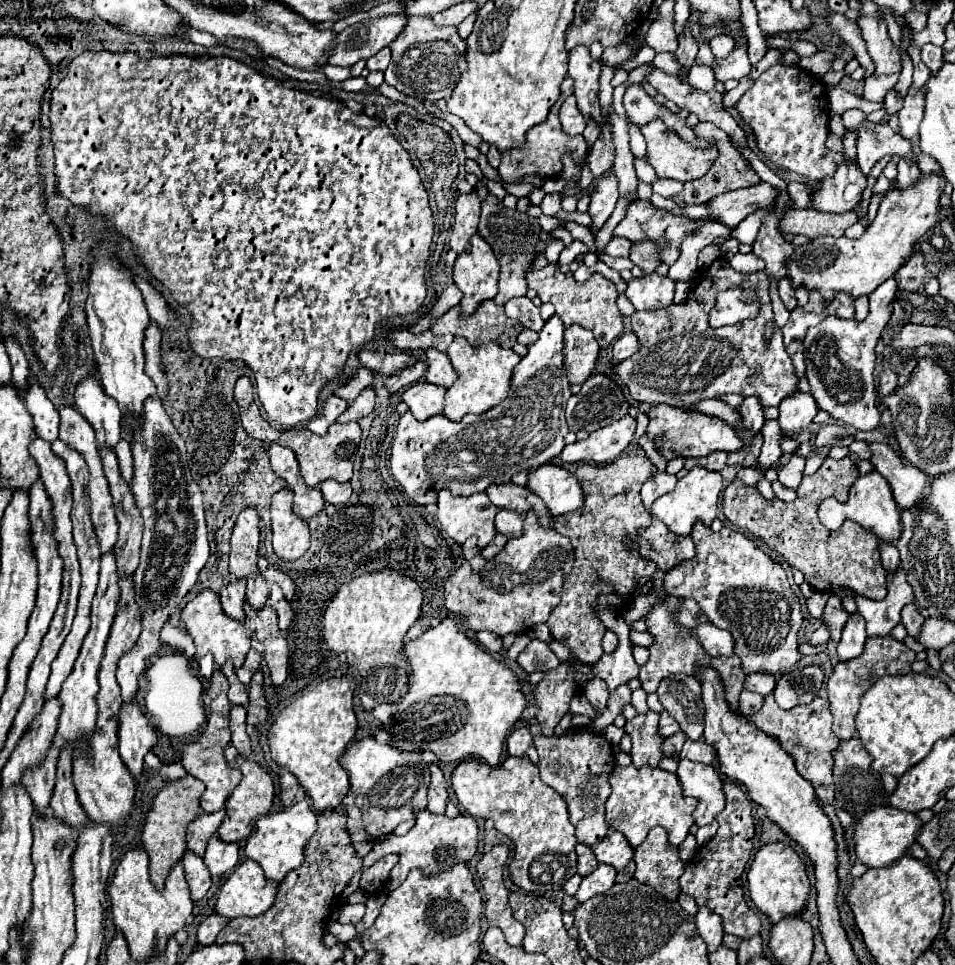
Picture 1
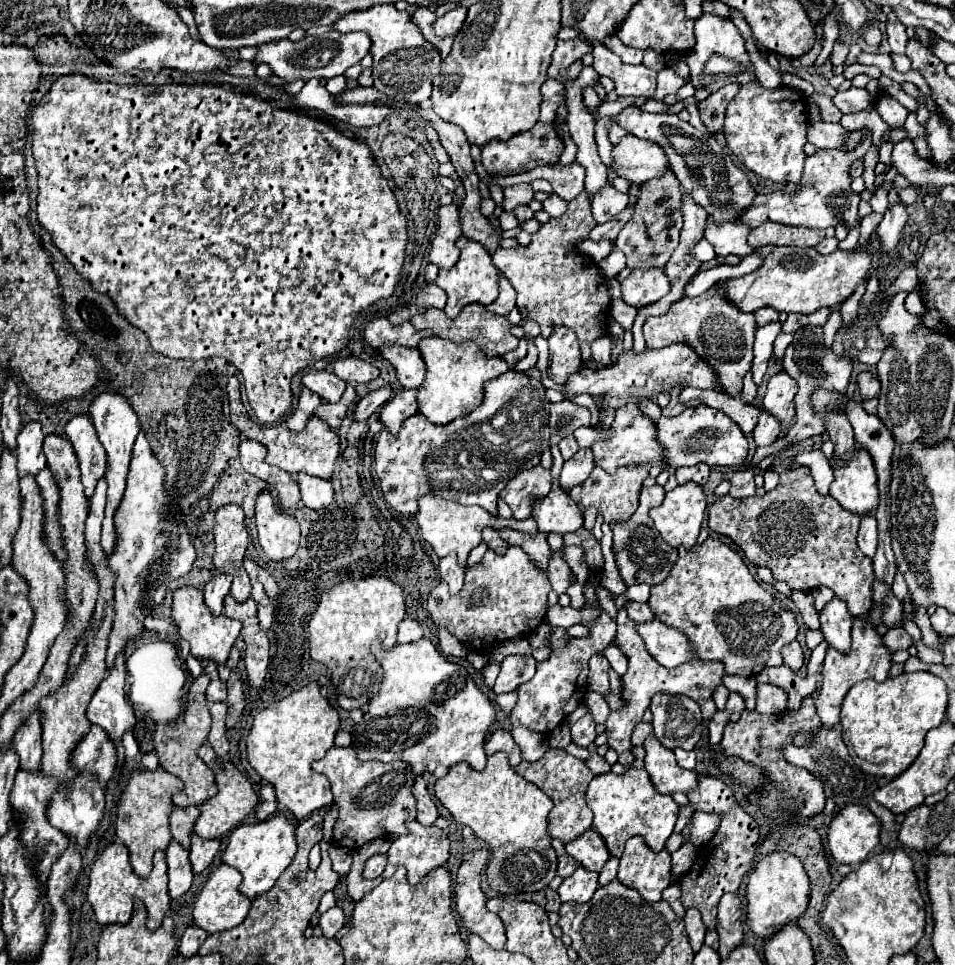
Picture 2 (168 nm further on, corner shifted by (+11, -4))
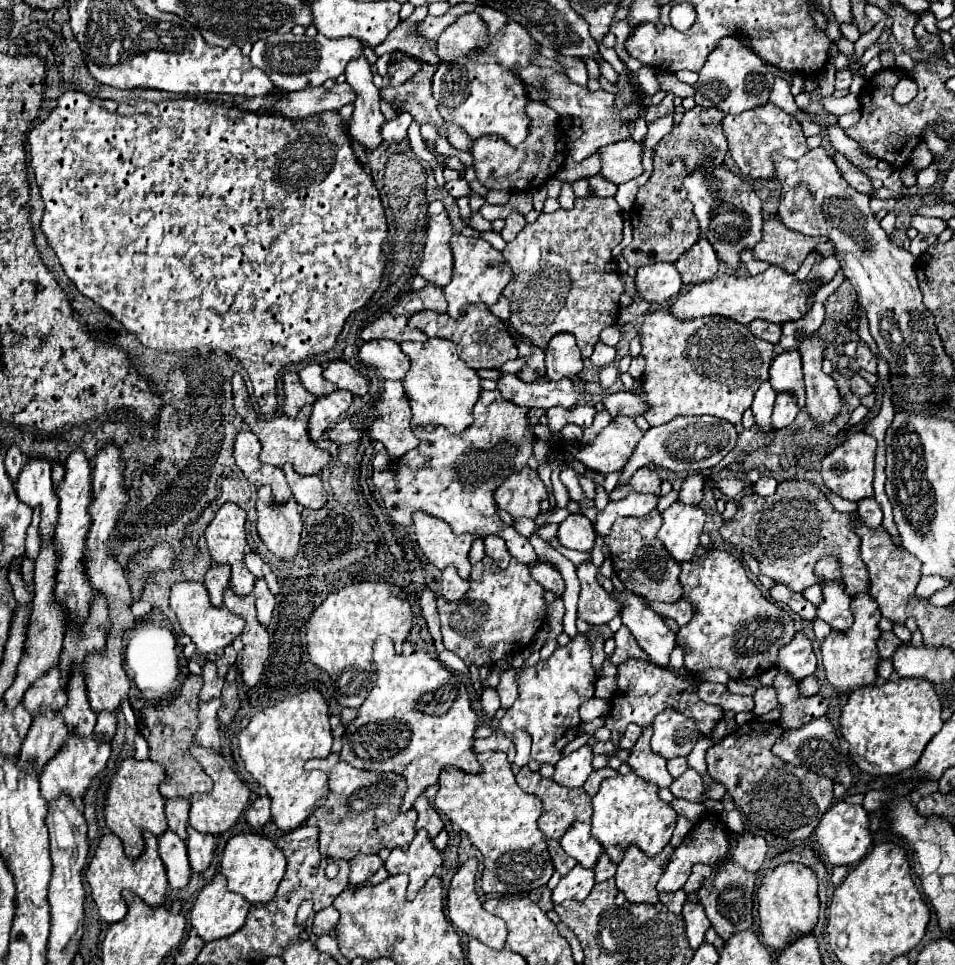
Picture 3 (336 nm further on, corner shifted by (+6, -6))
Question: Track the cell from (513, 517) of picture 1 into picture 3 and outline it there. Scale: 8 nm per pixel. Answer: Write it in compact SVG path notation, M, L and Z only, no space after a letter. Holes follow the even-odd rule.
M489 535L489 537L483 539L483 543L485 543L485 553L487 553L501 569L505 569L505 567L509 565L509 559L511 559L511 555L509 555L509 551L507 551L507 547L505 547L505 541L503 541L501 537L497 537L497 535Z

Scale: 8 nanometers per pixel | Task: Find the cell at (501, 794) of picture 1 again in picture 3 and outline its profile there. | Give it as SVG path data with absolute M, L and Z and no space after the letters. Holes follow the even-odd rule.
M479 753L479 761L483 763L483 771L477 775L455 767L447 767L441 773L435 807L459 825L483 853L481 889L485 893L515 895L547 885L555 867L547 851L547 839L537 827L541 801L537 801L537 795L521 791L505 753Z

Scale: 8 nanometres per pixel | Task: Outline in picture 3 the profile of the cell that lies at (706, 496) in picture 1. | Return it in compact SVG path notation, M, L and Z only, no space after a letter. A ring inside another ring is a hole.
M675 501L663 511L663 525L657 537L663 541L675 561L691 561L699 547L699 535L703 533L705 511L699 505L687 505Z

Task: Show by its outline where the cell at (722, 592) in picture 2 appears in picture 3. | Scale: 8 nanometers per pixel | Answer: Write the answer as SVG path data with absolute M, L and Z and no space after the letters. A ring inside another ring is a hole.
M711 549L703 557L695 557L693 561L681 563L679 583L683 587L681 597L687 599L695 611L691 621L679 627L677 631L677 639L683 647L683 661L691 673L723 669L731 679L749 679L775 667L781 645L787 645L795 635L795 623L791 617L785 617L783 609L777 607L771 599L767 599L761 589L757 589L757 585L747 577L747 571L743 569L741 561L737 561L727 551Z

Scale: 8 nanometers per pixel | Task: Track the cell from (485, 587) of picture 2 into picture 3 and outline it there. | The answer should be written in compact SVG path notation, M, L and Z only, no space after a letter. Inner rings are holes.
M483 557L477 565L473 565L469 583L471 587L465 595L469 601L437 599L445 647L457 653L463 661L475 665L493 665L505 653L527 647L547 617L543 597L545 589L531 579L529 567L511 559L509 567L501 569L493 563L493 559Z

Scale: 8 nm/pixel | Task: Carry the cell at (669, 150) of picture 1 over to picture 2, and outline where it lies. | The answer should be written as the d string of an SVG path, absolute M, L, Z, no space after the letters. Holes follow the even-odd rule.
M624 135L612 147L612 169L630 183L640 185L652 177L660 177L664 169L670 169L670 165L658 143Z

